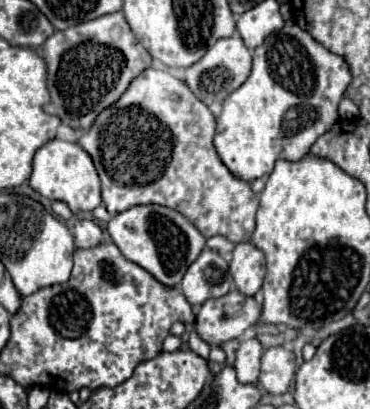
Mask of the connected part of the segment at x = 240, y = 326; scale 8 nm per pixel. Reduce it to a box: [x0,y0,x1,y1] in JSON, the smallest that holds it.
[196,291,260,345]

